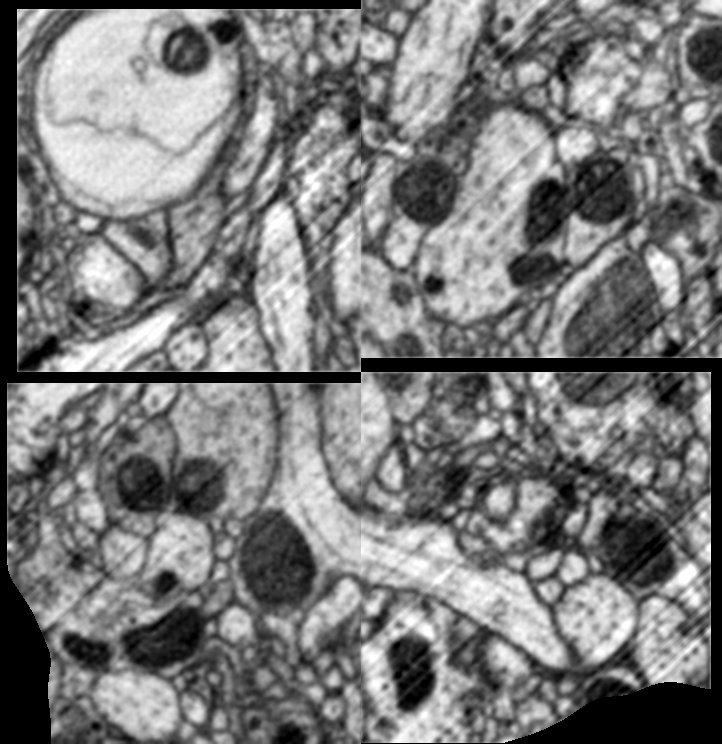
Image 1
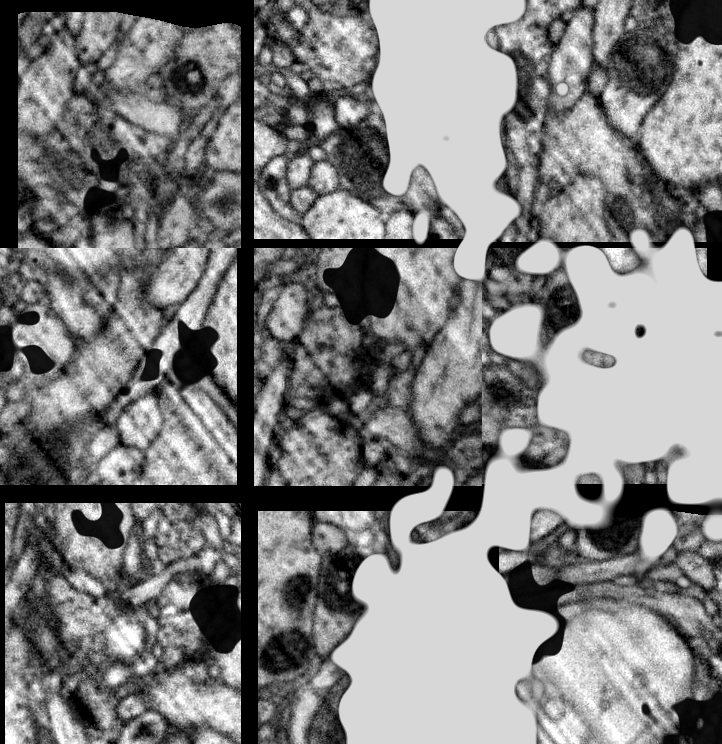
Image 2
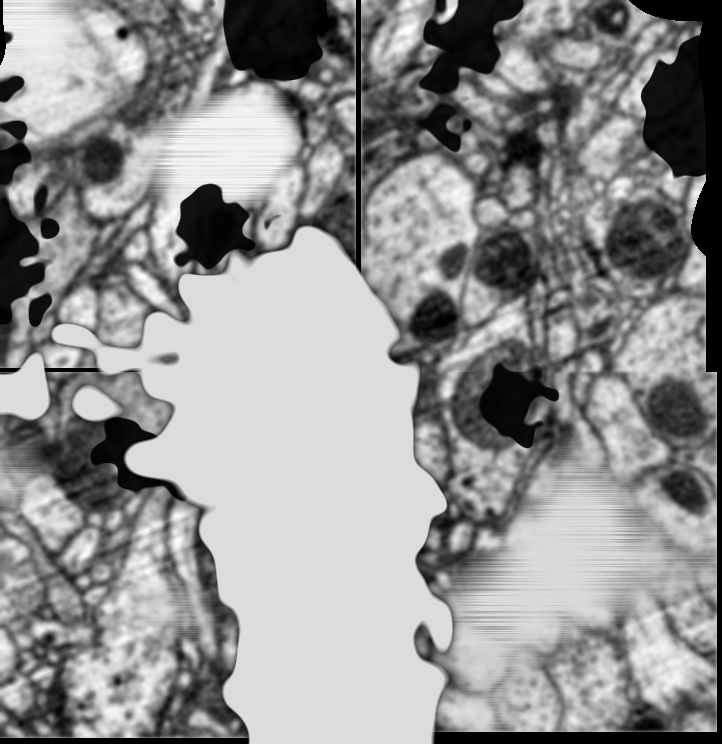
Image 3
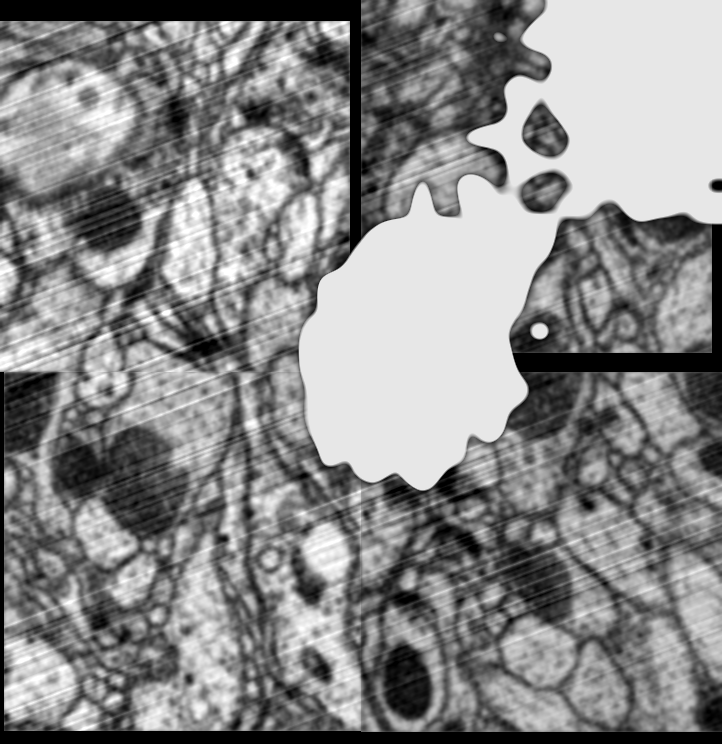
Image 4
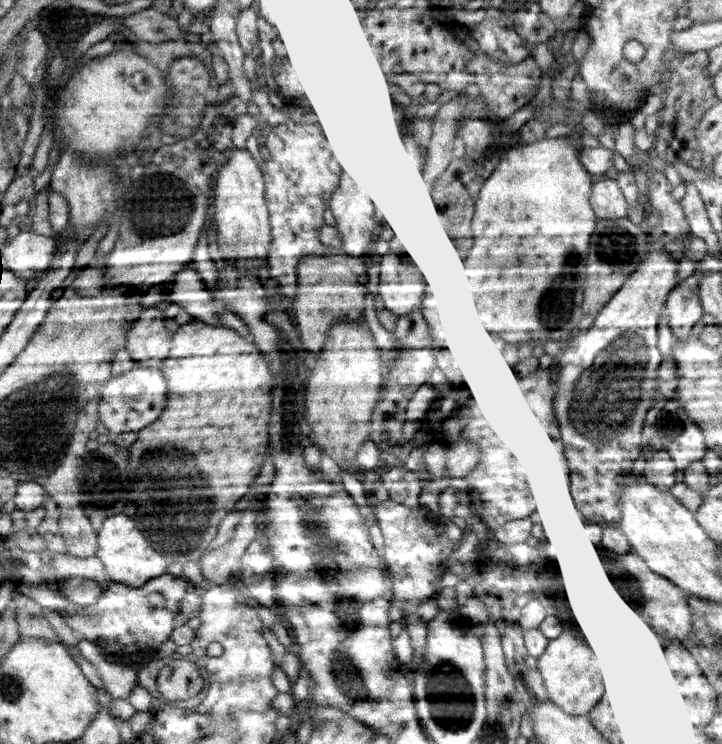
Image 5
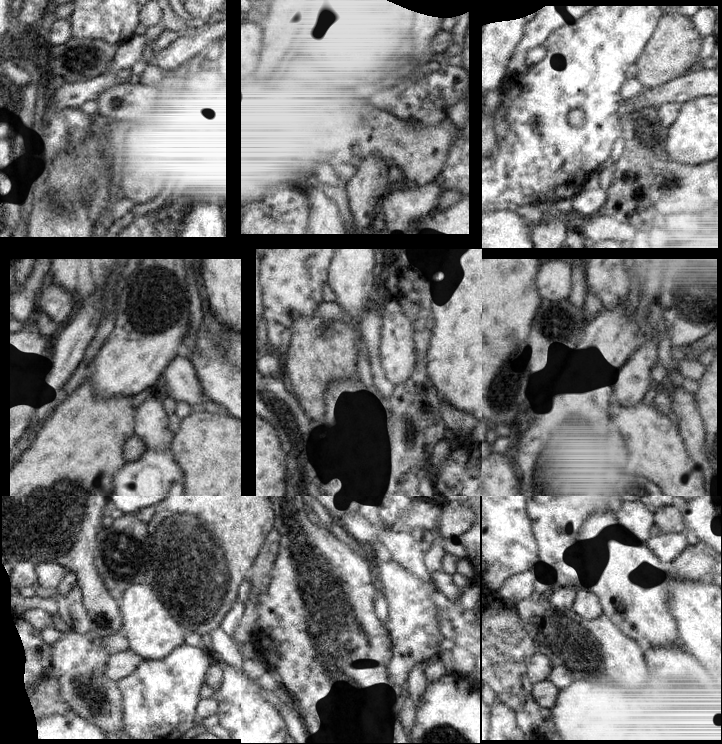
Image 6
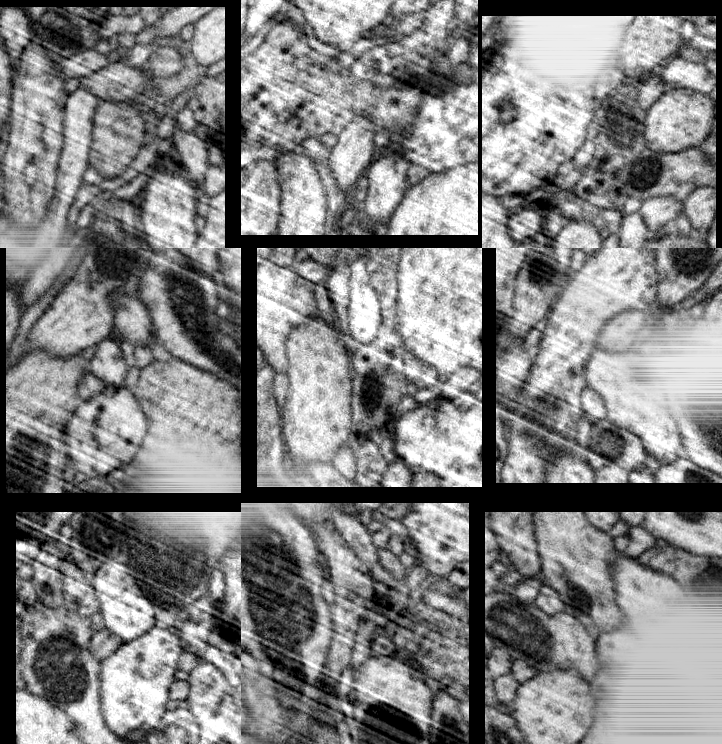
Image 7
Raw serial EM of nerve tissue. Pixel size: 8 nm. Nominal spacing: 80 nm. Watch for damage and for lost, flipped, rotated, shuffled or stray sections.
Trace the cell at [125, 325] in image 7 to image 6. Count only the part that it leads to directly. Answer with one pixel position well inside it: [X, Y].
[181, 383]

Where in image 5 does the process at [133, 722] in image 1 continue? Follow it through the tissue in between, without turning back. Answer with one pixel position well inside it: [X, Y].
[40, 697]

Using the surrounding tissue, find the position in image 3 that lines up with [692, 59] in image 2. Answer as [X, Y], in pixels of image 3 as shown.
[382, 240]

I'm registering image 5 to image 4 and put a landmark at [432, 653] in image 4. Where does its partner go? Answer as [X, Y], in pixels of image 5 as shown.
[480, 671]

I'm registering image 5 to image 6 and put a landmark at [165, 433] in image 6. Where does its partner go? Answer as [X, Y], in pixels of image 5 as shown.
[156, 340]

